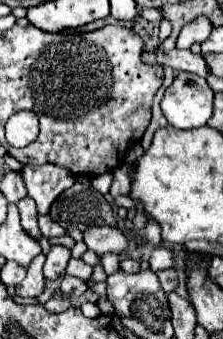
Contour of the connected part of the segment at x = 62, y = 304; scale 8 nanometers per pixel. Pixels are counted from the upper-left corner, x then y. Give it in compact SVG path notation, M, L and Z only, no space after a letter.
M52 297L44 307L46 307L50 313L62 313L62 311L66 311L66 309L70 307L70 301L68 301L66 297L64 297L64 299L60 299L60 297L58 297L58 299Z

